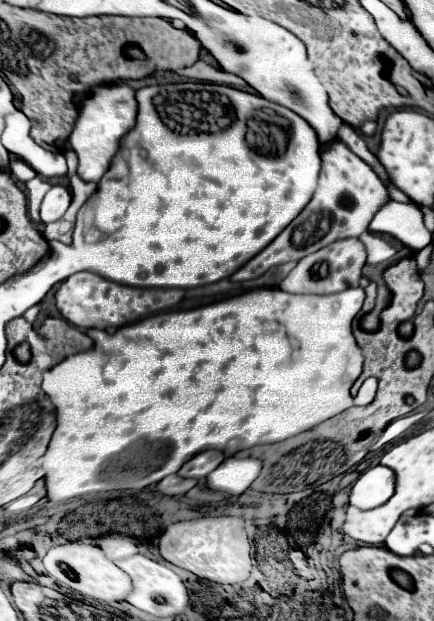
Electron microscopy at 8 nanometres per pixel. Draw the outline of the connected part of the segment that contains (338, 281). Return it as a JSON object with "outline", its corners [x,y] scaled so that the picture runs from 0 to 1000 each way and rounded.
{"outline":[[[786,385],[772,388],[767,395],[753,395],[749,401],[694,417],[684,430],[643,456],[643,465],[661,472],[781,472],[809,462],[827,459],[832,449],[832,433],[841,427],[841,398],[827,385]]]}

